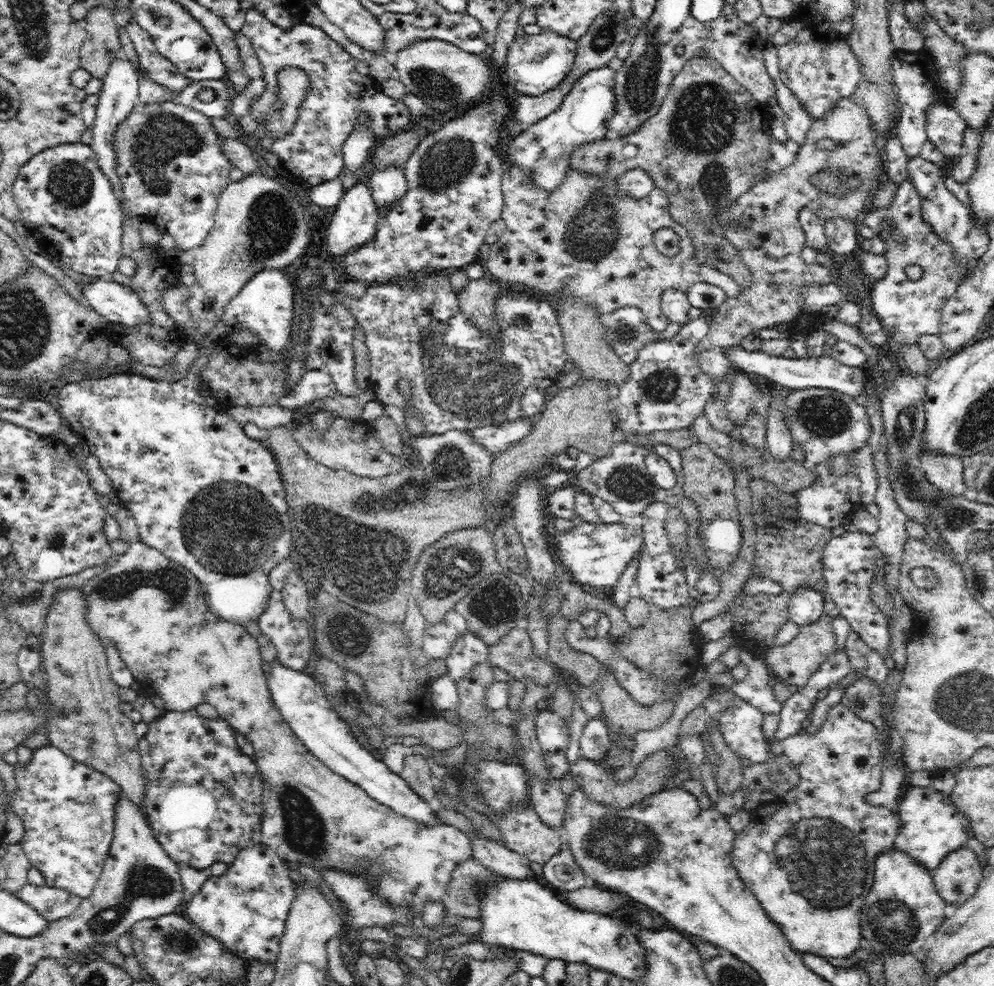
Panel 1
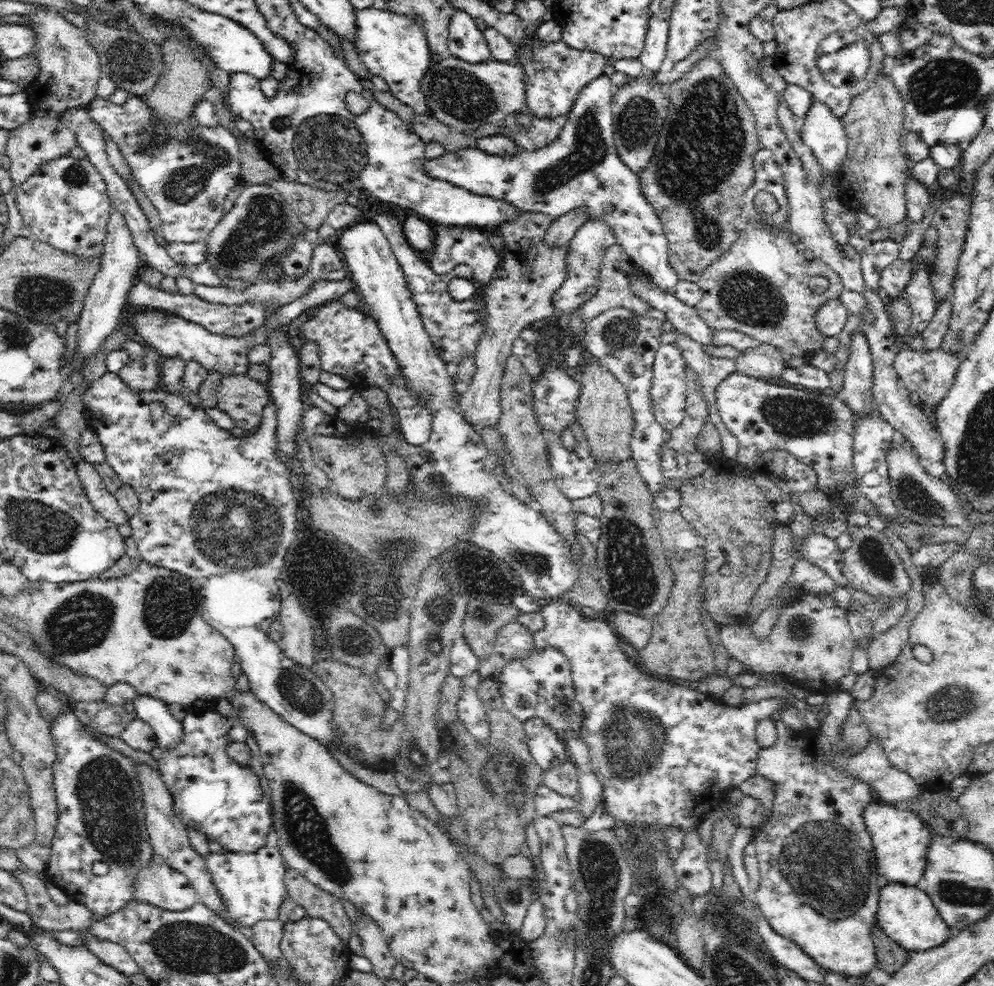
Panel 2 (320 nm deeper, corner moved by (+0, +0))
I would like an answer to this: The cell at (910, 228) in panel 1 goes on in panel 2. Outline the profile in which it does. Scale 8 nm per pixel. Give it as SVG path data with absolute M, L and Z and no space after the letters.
M932 269L918 270L916 274L911 274L911 279L906 284L906 288L902 290L898 299L908 301L908 307L912 309L911 325L909 333L900 342L902 345L908 343L908 338L912 336L912 332L921 333L932 320L937 309L934 291L929 274Z

